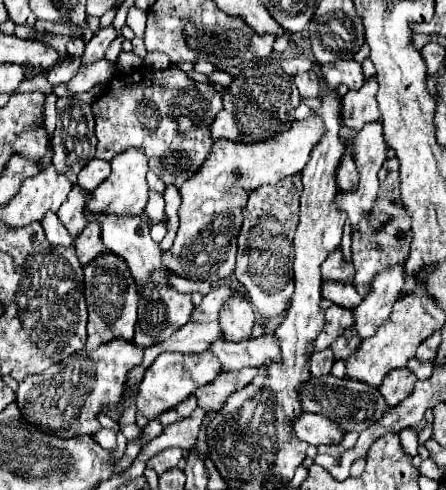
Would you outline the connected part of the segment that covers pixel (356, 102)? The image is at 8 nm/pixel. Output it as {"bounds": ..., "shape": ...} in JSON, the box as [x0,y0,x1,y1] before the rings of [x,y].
{"bounds":[341,80,379,136],"shape":[[[369,80],[363,84],[357,92],[347,92],[341,98],[343,104],[343,126],[353,130],[353,136],[367,124],[379,120],[379,108],[377,108],[377,82]]]}

